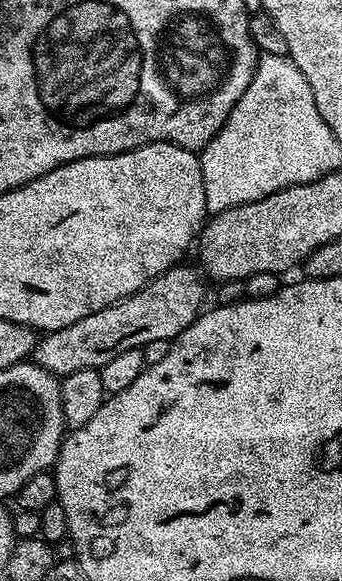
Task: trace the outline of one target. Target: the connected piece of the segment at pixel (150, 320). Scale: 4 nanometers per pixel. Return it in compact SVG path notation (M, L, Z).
M177 265L162 272L129 299L82 317L82 321L66 329L47 332L37 342L34 361L50 374L63 377L78 373L78 369L99 369L106 365L106 361L118 357L118 353L126 353L126 349L143 349L150 341L177 339L198 318L205 306L205 276L197 268L196 272L194 268L184 266Z

